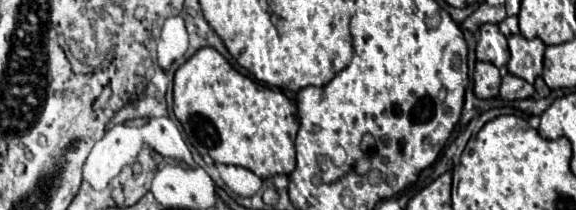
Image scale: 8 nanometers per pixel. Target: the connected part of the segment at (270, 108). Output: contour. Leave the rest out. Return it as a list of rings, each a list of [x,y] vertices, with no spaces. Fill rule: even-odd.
[[[200,48],[186,64],[182,64],[174,76],[174,114],[180,120],[188,142],[202,154],[210,156],[216,164],[234,164],[252,170],[262,180],[270,180],[278,174],[290,174],[296,166],[296,132],[298,110],[282,94],[268,86],[254,82],[252,78],[234,70],[214,48]]]

